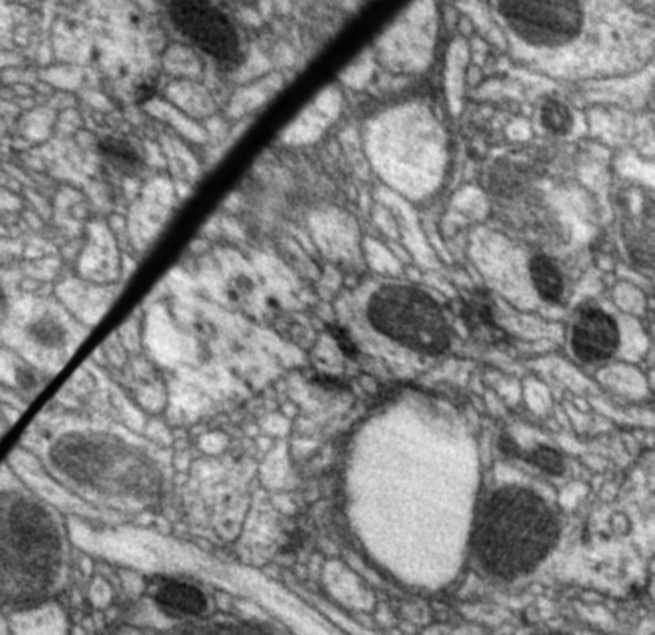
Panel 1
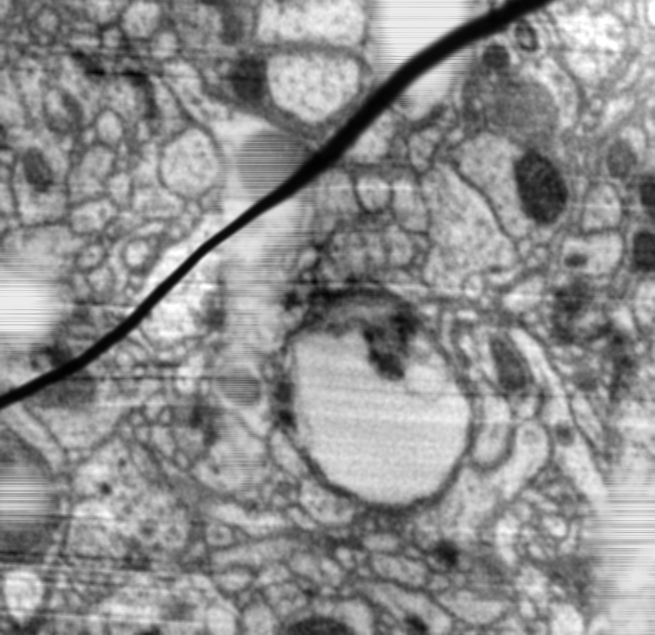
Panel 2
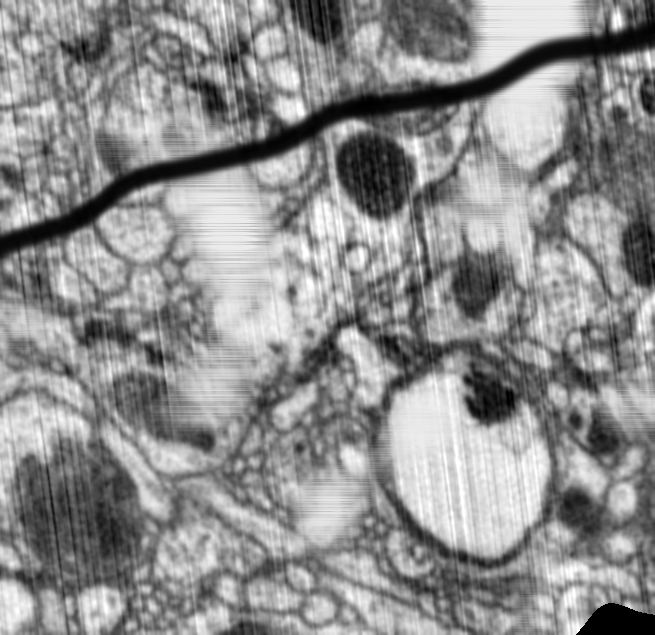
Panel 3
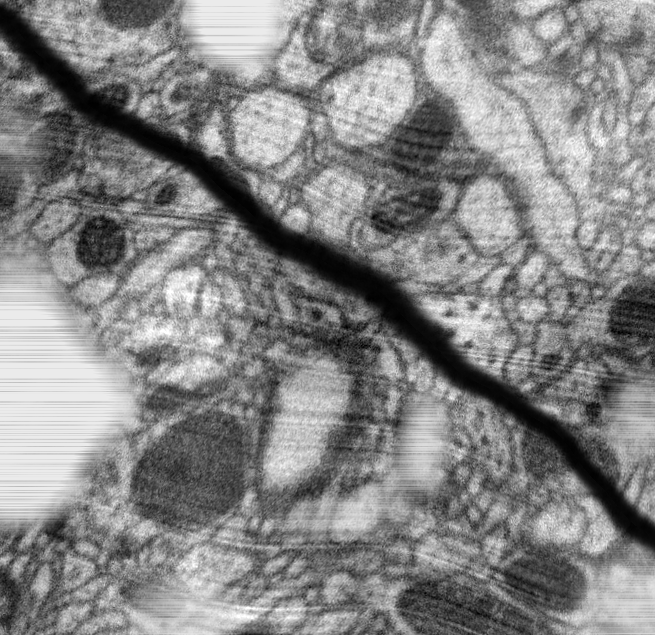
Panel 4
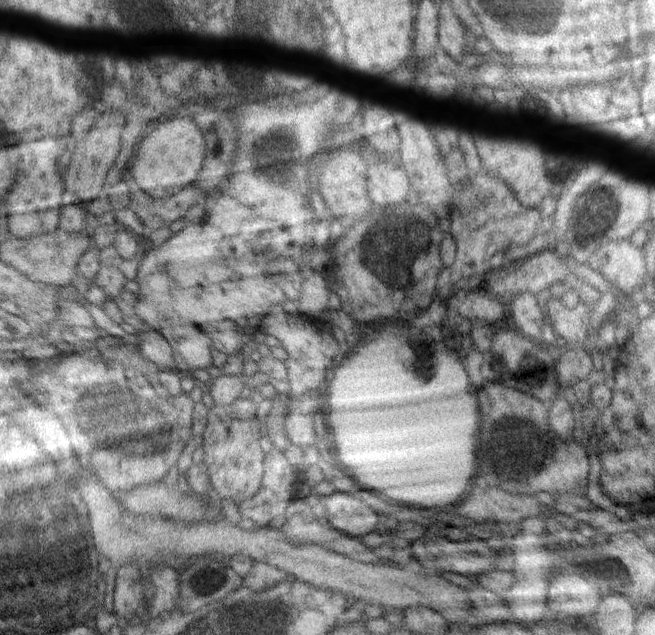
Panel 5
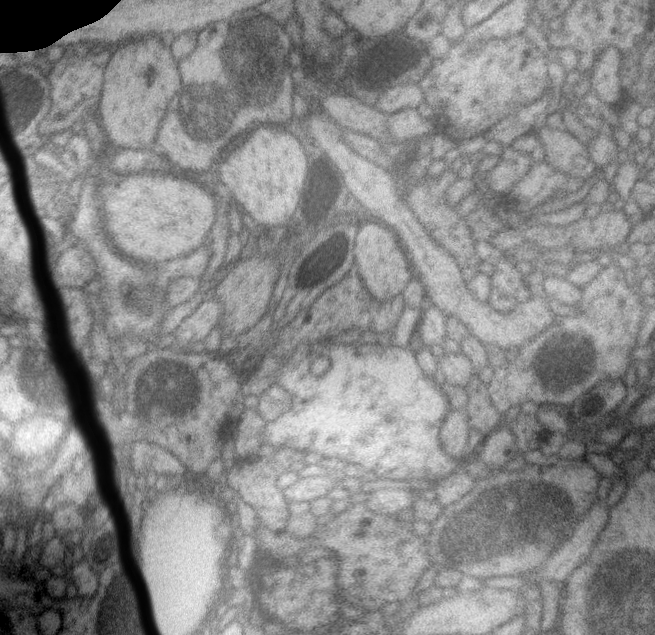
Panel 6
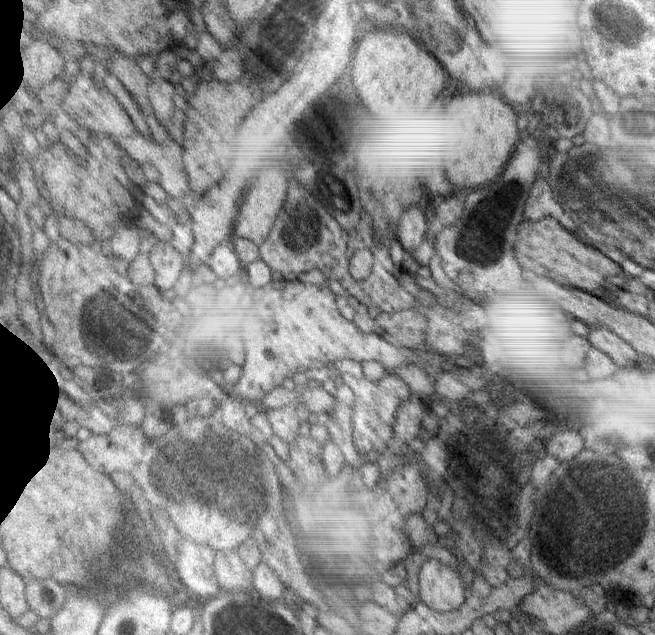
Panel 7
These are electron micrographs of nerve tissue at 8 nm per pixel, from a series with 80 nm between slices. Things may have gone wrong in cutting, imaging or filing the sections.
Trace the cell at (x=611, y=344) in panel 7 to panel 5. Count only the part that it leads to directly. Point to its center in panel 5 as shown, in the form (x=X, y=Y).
(x=524, y=309)

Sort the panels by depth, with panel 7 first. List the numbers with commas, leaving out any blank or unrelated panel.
7, 4, 6, 1, 5, 3, 2

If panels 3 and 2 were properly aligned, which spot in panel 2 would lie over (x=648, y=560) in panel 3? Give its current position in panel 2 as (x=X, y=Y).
(x=566, y=491)

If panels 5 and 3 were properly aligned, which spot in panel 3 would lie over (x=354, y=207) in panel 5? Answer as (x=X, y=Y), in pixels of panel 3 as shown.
(x=442, y=239)

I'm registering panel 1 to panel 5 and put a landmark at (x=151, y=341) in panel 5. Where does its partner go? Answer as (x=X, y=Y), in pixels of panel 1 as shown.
(x=150, y=391)

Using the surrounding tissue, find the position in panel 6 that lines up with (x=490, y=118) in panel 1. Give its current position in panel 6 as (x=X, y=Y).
(x=44, y=195)

